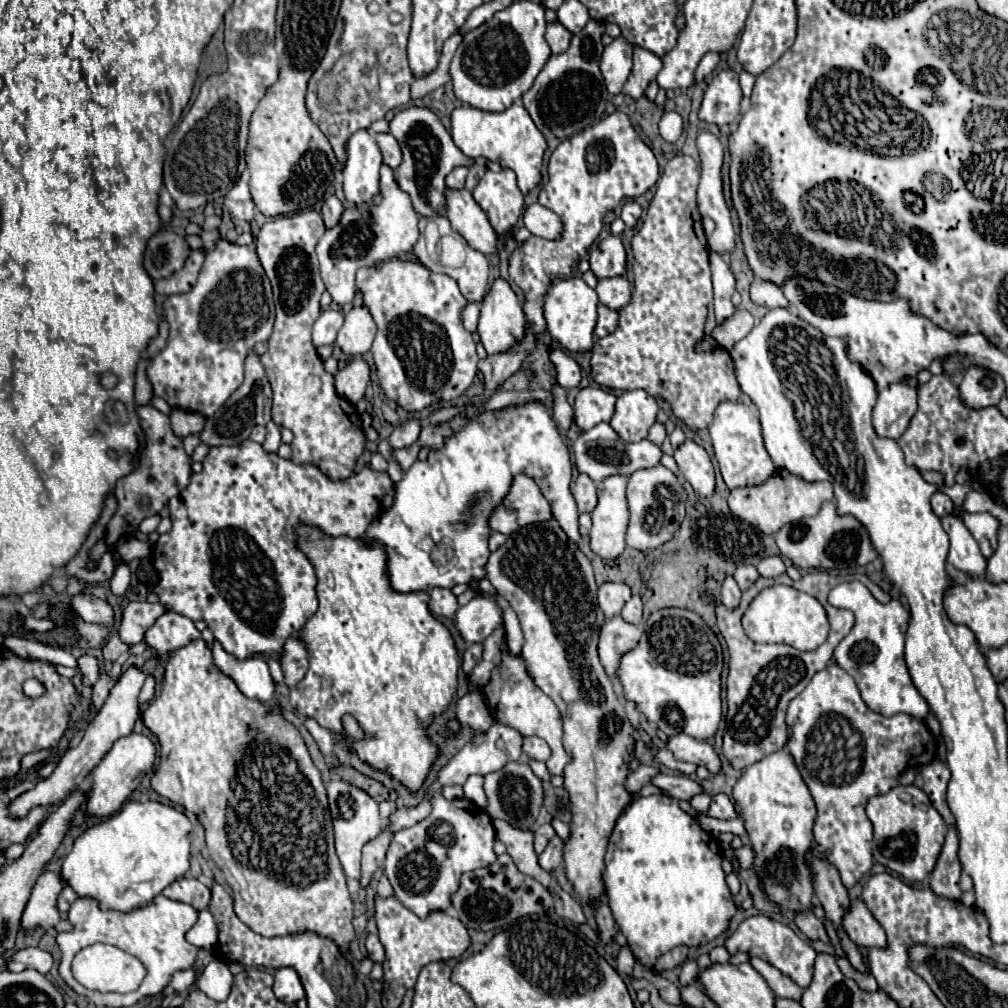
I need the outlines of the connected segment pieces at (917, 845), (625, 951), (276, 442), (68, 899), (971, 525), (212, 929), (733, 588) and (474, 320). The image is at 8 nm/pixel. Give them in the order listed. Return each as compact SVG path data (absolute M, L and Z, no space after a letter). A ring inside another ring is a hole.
M896 786L888 794L874 796L868 800L866 814L874 826L874 860L876 862L900 874L908 882L920 882L934 870L934 864L938 860L938 854L946 838L944 820L920 788ZM900 792L912 794L912 800L910 802L900 800Z
M618 930L618 934L616 934L616 942L618 942L618 946L620 946L620 952L618 952L618 956L616 956L616 968L618 968L618 972L622 972L622 974L626 974L626 976L632 976L634 956L632 956L632 952L630 952L630 948L628 948L628 942L626 942L626 938L622 936L620 930Z
M270 422L270 424L266 424L266 440L264 440L264 450L266 452L276 452L278 448L280 448L280 428L274 424L274 422Z
M66 884L64 886L64 890L62 890L62 894L58 896L58 910L62 912L62 916L66 916L66 912L68 912L68 908L70 908L70 904L74 902L78 898L78 894Z
M980 512L980 514L962 514L962 520L978 540L982 556L990 558L998 546L998 530L1000 530L998 518L994 518L988 512Z
M202 910L198 916L198 922L190 928L190 932L186 932L186 940L198 948L206 948L212 950L218 942L218 928L216 922L212 918L212 914L208 910Z
M726 576L724 584L722 584L722 604L726 604L728 608L736 608L740 602L740 594L742 592L740 592L736 580L732 576Z
M468 302L466 308L462 310L462 324L466 330L474 332L476 330L476 324L478 324L478 312L480 312L480 306L474 304L474 302Z

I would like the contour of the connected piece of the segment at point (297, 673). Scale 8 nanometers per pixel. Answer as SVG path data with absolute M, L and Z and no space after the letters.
M290 636L284 644L284 650L282 650L278 662L284 672L284 684L288 688L294 688L294 684L298 684L298 680L302 680L302 676L308 670L306 646L296 636Z

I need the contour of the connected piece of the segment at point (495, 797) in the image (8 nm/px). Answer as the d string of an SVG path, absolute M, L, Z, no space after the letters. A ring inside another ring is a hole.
M510 762L502 770L484 776L484 792L488 796L486 812L496 820L506 820L516 828L532 828L544 800L542 784L526 762Z

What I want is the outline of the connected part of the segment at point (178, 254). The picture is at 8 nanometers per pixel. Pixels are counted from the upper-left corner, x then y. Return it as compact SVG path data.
M158 232L146 248L144 268L152 280L160 280L180 270L190 256L190 248L182 236L174 232Z

